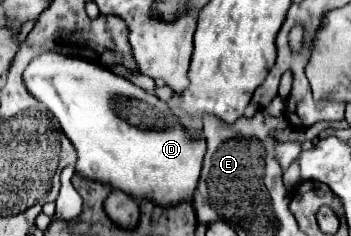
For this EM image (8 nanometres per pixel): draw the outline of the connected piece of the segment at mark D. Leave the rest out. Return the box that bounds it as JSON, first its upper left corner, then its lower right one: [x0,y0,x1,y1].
[26,52,204,204]

